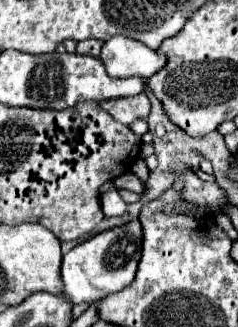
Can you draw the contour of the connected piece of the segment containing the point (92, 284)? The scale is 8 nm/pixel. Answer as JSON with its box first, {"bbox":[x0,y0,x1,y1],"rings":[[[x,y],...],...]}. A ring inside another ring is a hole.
{"bbox":[62,218,142,304],"rings":[[[138,218],[130,220],[124,226],[116,226],[88,238],[86,242],[78,244],[68,254],[64,254],[62,260],[64,294],[70,298],[72,304],[80,304],[80,302],[98,302],[106,294],[124,290],[134,280],[140,254],[142,254],[142,224]]]}

